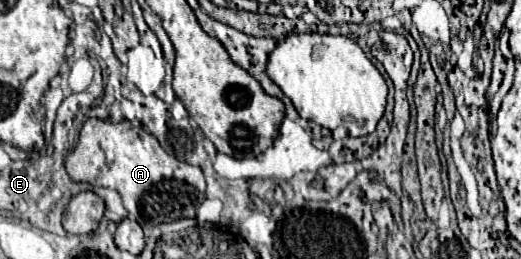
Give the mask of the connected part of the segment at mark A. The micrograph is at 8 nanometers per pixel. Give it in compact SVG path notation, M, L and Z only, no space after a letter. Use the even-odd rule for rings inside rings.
M87 119L77 147L65 159L65 169L73 181L119 191L129 217L147 227L195 217L197 207L205 199L203 171L185 161L177 161L153 135L141 127L133 127L129 121L113 125L101 119Z

